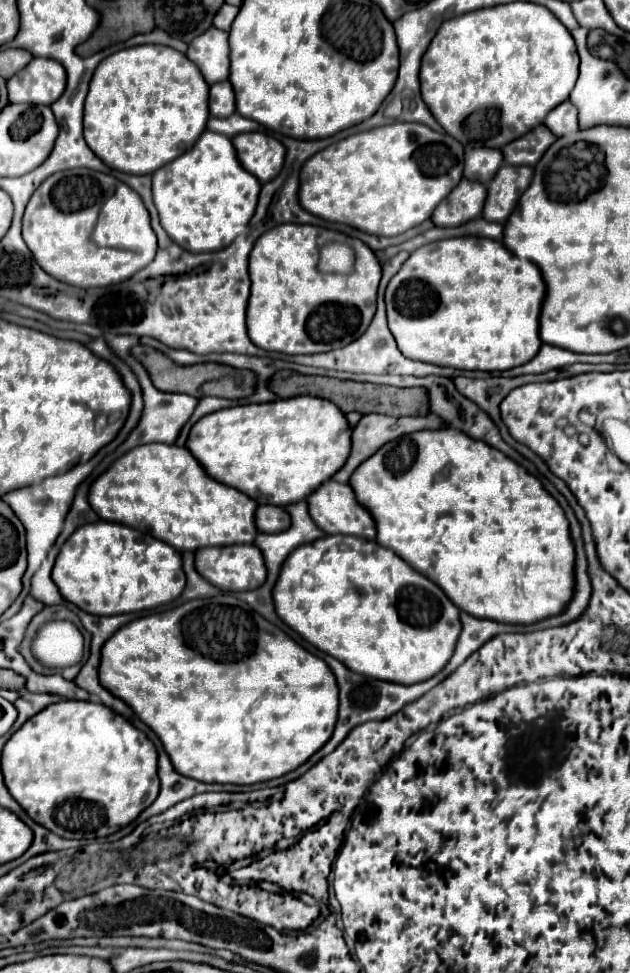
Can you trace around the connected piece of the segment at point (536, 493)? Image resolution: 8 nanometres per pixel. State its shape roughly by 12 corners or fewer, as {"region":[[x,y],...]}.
{"region":[[456,429],[356,469],[376,541],[460,611],[530,625],[574,595],[534,475]]}

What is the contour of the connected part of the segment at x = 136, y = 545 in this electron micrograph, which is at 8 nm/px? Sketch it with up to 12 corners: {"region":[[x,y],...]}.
{"region":[[110,521],[78,527],[52,579],[92,615],[154,609],[182,557]]}

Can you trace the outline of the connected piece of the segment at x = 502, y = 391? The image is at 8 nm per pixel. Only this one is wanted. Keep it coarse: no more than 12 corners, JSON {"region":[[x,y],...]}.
{"region":[[570,365],[542,375],[456,377],[456,389],[484,409],[502,439],[514,445],[498,413],[516,387],[598,371],[598,365]]}

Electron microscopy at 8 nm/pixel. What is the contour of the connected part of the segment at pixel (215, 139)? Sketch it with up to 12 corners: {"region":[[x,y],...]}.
{"region":[[204,131],[152,175],[174,243],[228,247],[260,181],[230,137]]}

